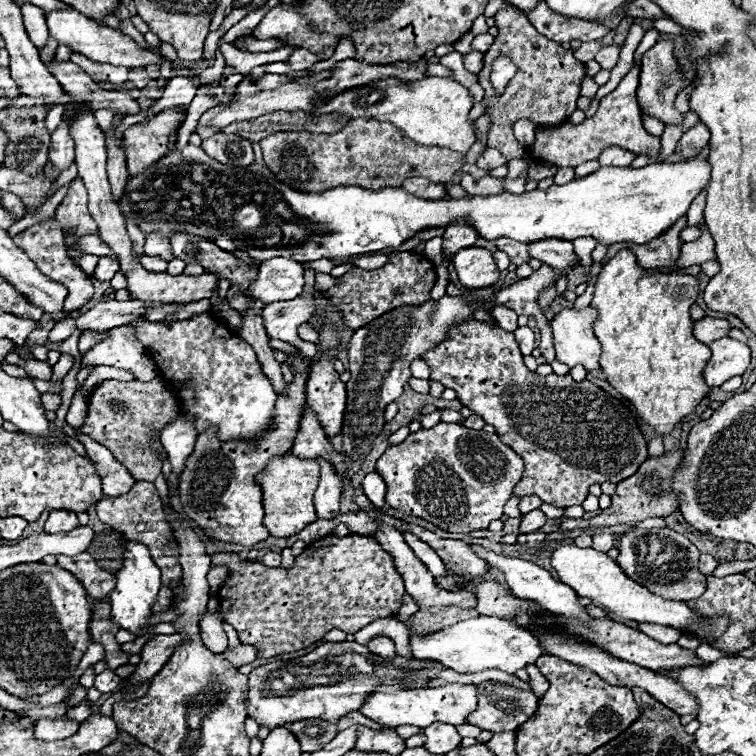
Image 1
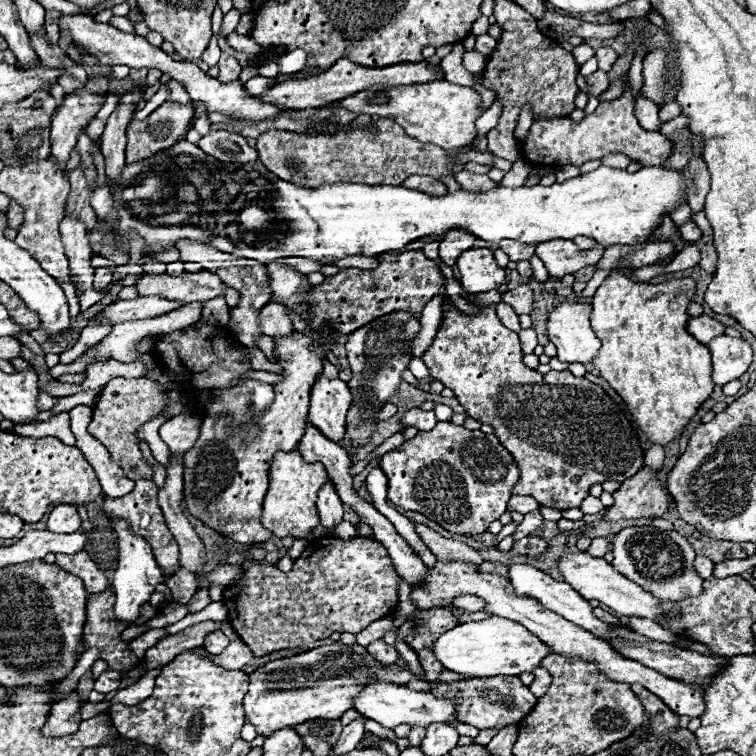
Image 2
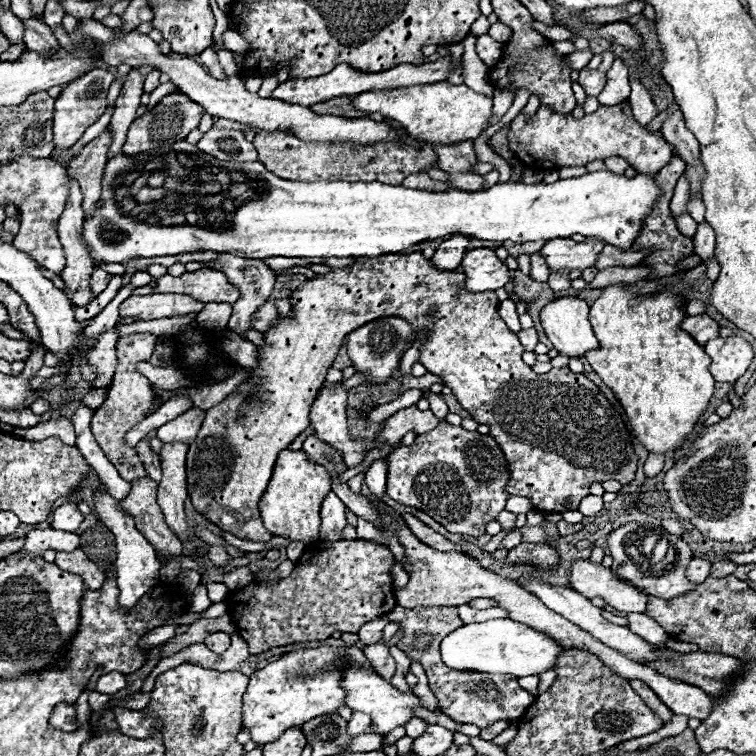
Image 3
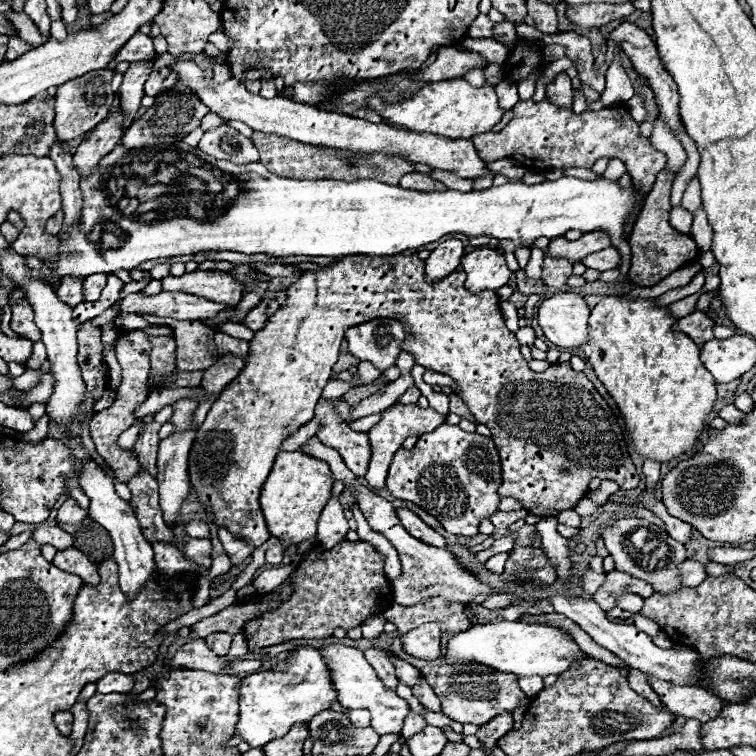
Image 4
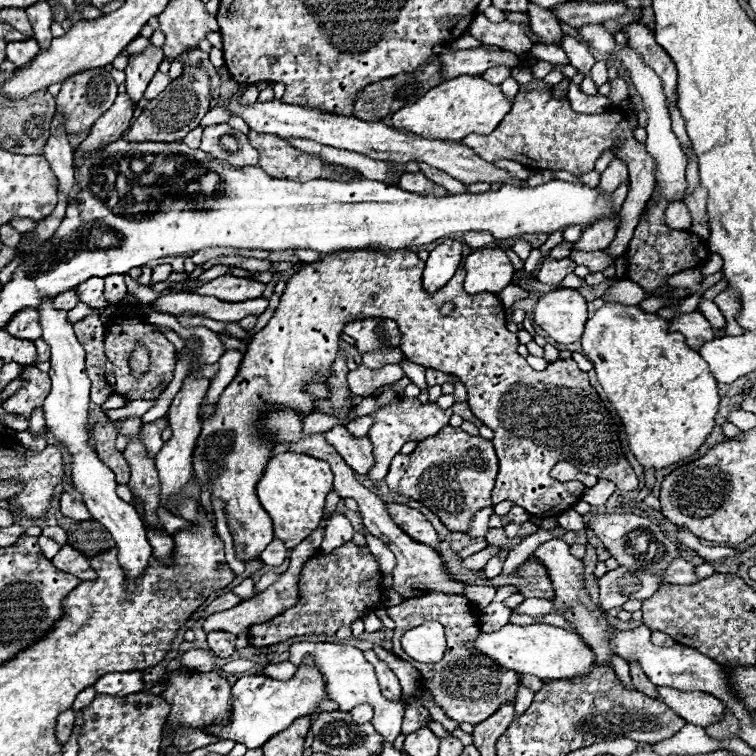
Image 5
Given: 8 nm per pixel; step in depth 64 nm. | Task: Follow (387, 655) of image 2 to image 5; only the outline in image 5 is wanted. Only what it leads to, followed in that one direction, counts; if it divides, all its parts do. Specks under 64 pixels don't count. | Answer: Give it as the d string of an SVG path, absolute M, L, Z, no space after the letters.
M366 650L364 656L366 656L368 662L374 664L376 674L378 674L378 682L380 682L380 688L382 688L384 696L388 696L388 700L402 700L402 690L400 690L398 678L396 678L394 672L388 668L388 664L386 664L384 660L380 660L372 650Z

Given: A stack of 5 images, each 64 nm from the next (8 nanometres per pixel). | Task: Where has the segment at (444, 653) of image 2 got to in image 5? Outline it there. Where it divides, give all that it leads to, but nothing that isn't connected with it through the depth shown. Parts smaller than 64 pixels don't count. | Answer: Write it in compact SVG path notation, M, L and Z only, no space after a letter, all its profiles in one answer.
M506 624L498 632L486 634L482 632L470 648L486 654L496 660L500 666L508 670L516 670L520 674L532 674L548 680L568 680L568 678L584 678L592 672L594 652L582 642L578 632L564 630L550 624L530 624L530 626L514 626Z

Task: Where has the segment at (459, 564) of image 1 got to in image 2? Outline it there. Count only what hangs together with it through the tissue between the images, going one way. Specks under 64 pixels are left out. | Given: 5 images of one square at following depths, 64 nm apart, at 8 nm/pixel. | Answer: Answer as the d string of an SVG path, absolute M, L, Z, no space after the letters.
M418 524L416 530L418 530L418 536L422 538L422 542L428 544L428 548L434 552L434 556L438 556L442 560L460 560L462 558L462 560L474 562L476 566L482 564L482 556L474 548L470 548L470 546L466 546L462 542L444 538L444 536L440 536L438 532L430 530L424 524Z

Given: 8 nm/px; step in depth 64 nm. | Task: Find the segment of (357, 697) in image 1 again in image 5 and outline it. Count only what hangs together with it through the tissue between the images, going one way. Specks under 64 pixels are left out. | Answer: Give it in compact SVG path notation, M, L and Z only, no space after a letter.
M308 660L298 666L296 676L288 682L266 676L244 676L232 686L232 712L228 716L228 724L216 724L216 728L210 728L206 734L216 736L218 740L240 742L246 748L262 748L272 736L286 730L296 718L312 716L316 704L324 698L328 698L324 678L308 664Z

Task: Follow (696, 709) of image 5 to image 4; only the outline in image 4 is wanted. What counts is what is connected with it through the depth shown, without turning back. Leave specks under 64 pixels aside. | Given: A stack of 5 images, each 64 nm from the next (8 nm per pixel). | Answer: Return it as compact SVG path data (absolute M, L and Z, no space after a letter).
M652 676L648 678L652 688L664 702L664 706L668 706L668 710L676 716L684 716L688 720L698 720L704 724L708 720L714 720L724 708L724 700L720 700L718 696L710 694L704 688L674 686L670 682L662 682Z

